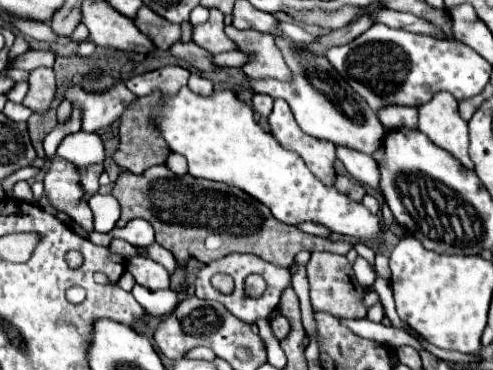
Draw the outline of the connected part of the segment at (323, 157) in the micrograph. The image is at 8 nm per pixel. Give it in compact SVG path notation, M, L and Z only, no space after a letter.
M275 99L273 113L269 115L269 127L279 145L289 151L295 151L323 185L327 187L335 185L337 177L333 167L337 159L335 143L303 133L299 123L295 121L291 107L283 99Z

